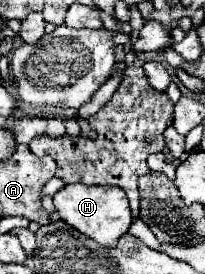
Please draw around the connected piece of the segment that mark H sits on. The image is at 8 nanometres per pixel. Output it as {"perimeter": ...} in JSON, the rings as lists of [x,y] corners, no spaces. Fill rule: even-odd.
{"perimeter":[[[65,184],[55,196],[55,210],[59,212],[61,220],[79,230],[81,234],[89,236],[91,240],[99,242],[101,246],[113,248],[119,236],[127,234],[133,216],[129,210],[127,194],[117,186],[85,186],[85,184]]]}

